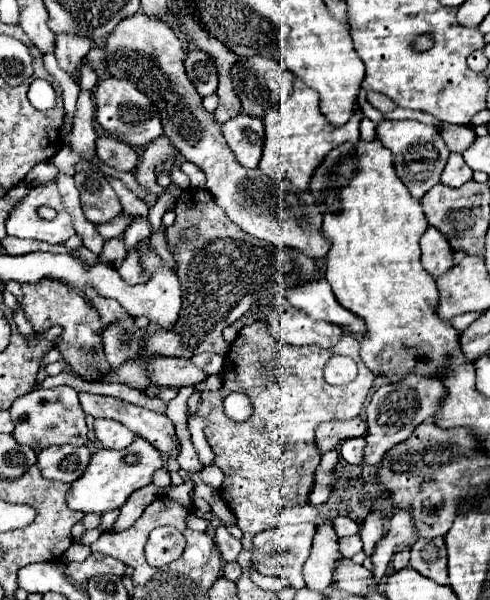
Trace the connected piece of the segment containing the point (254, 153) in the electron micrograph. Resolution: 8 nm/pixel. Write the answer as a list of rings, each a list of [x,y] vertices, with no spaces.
[[[238,114],[222,124],[222,132],[236,160],[244,168],[258,168],[264,146],[264,122],[248,114]]]

